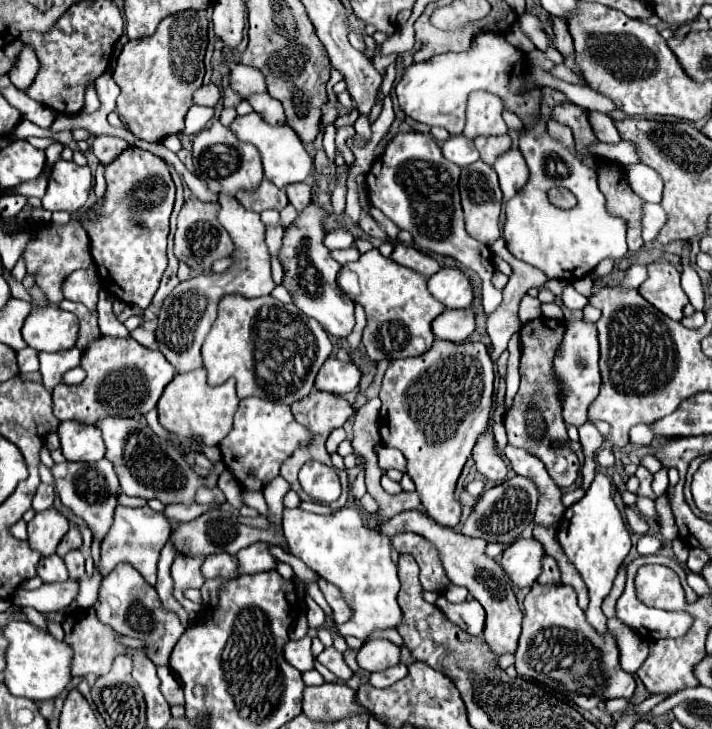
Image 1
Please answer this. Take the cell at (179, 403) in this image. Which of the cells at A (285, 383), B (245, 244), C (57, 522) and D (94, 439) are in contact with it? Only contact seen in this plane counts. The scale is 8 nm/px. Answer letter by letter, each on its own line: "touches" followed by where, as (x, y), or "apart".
A: touches (222, 383)
B: touches (189, 371)
C: apart
D: apart

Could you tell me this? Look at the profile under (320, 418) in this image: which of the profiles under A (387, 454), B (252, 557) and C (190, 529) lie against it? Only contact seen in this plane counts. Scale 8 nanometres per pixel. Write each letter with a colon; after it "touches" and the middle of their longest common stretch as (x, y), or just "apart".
A: apart
B: apart
C: touches (286, 480)

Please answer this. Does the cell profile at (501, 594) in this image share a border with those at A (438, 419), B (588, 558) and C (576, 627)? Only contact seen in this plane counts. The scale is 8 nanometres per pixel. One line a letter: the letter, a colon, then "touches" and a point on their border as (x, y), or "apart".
A: touches (436, 521)
B: apart
C: touches (520, 632)

